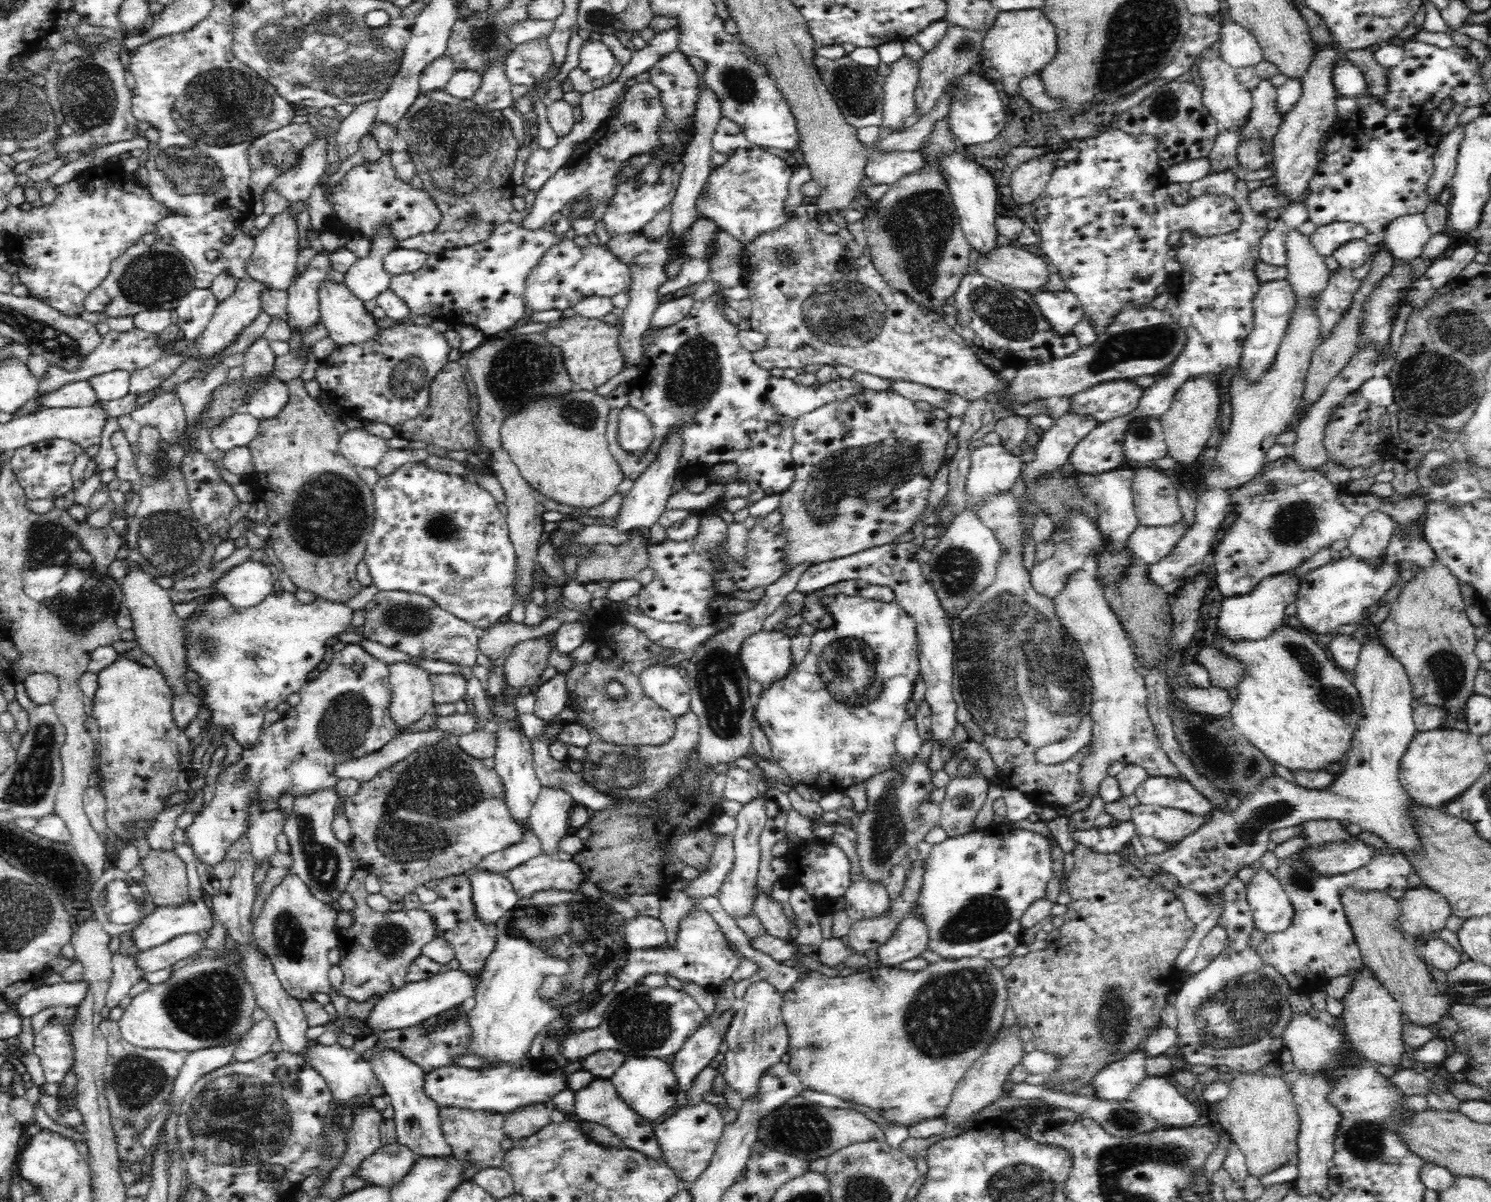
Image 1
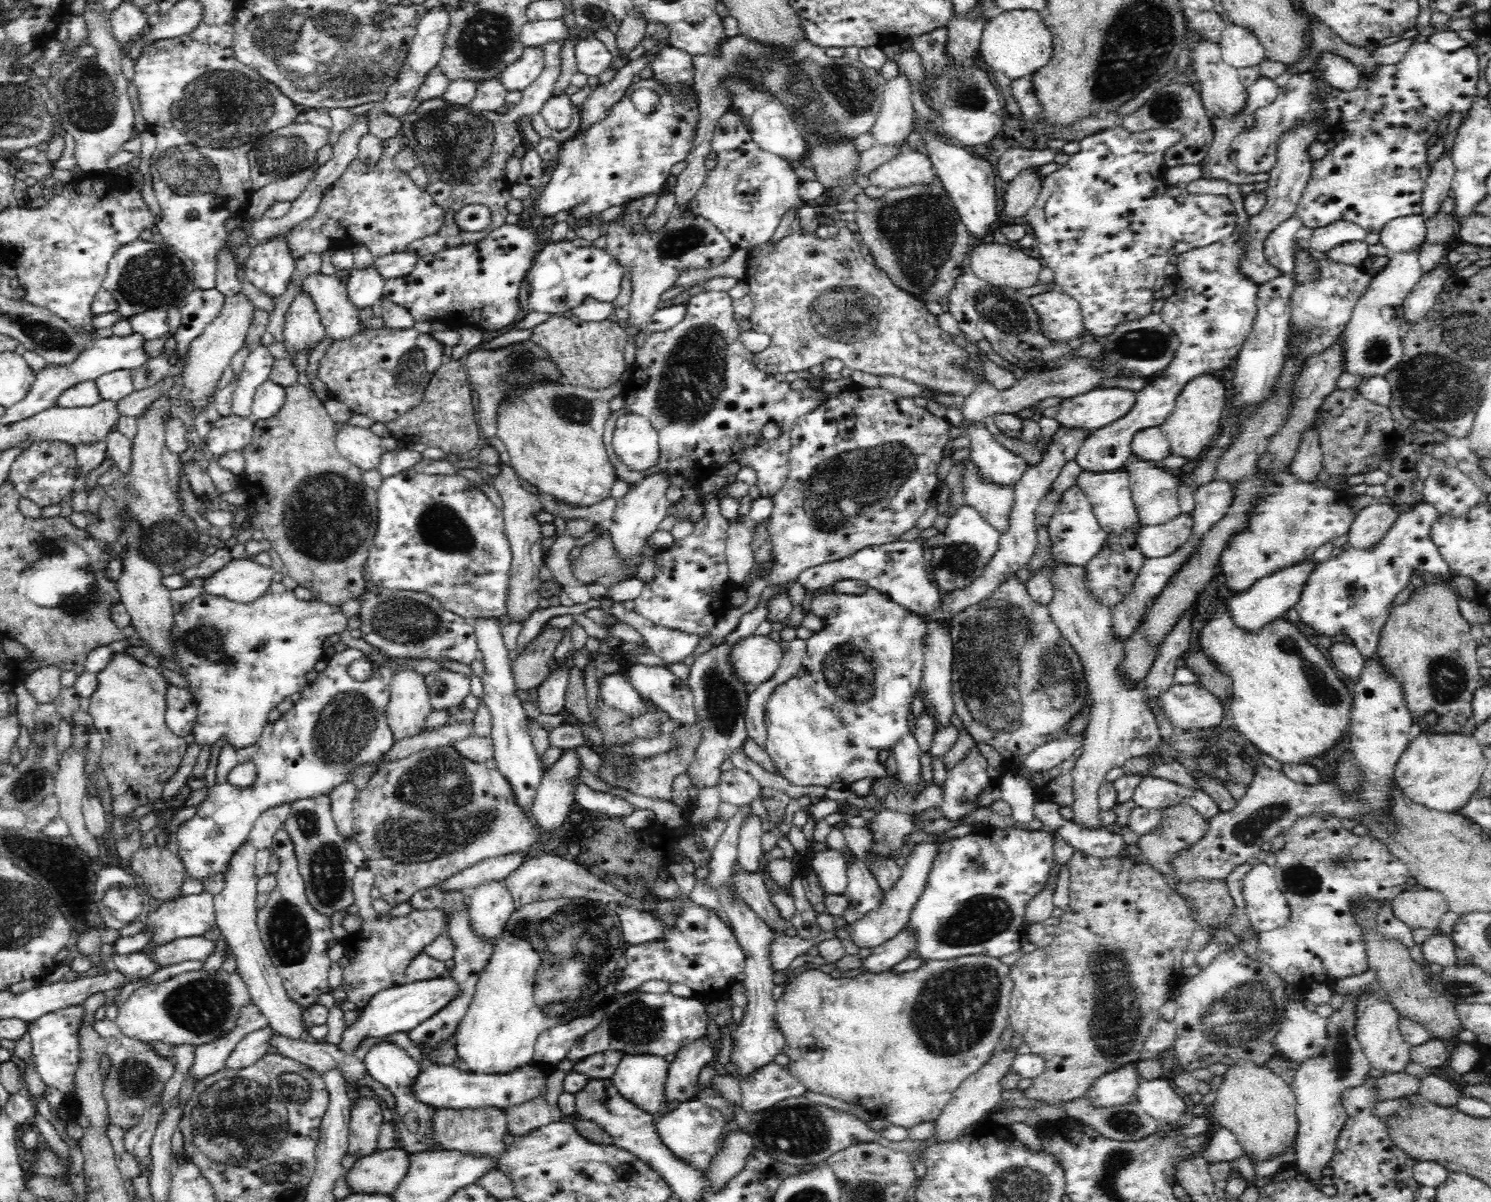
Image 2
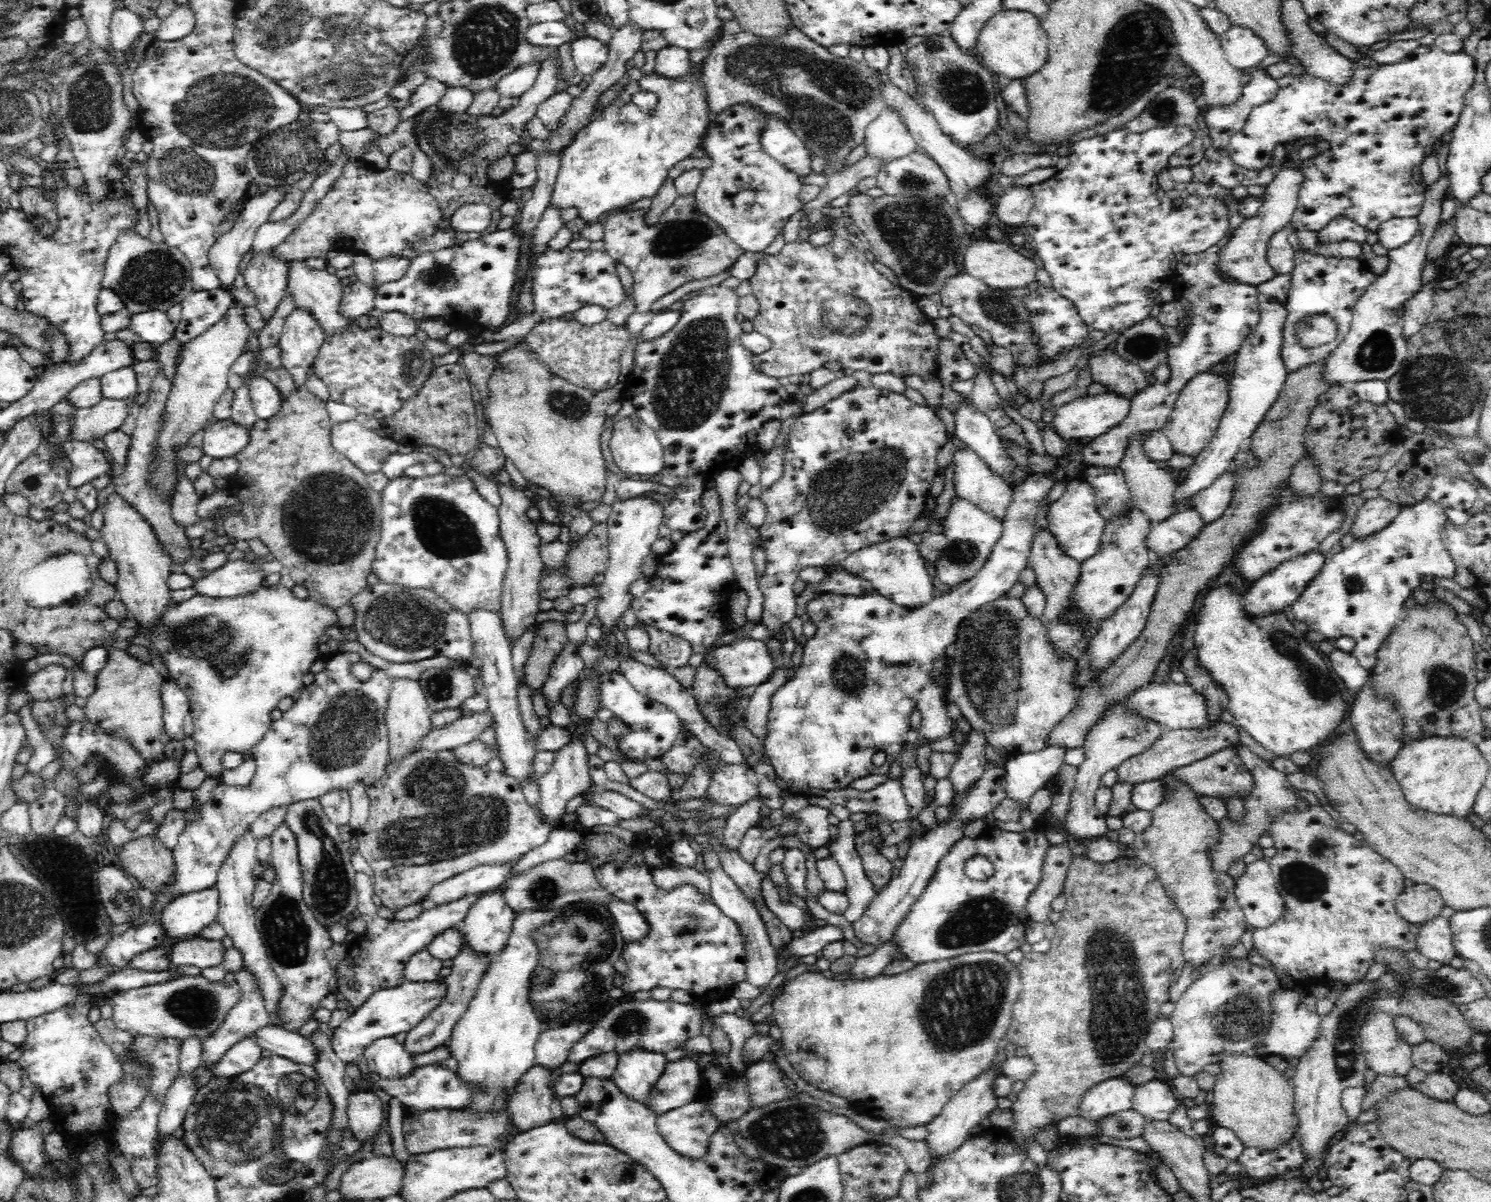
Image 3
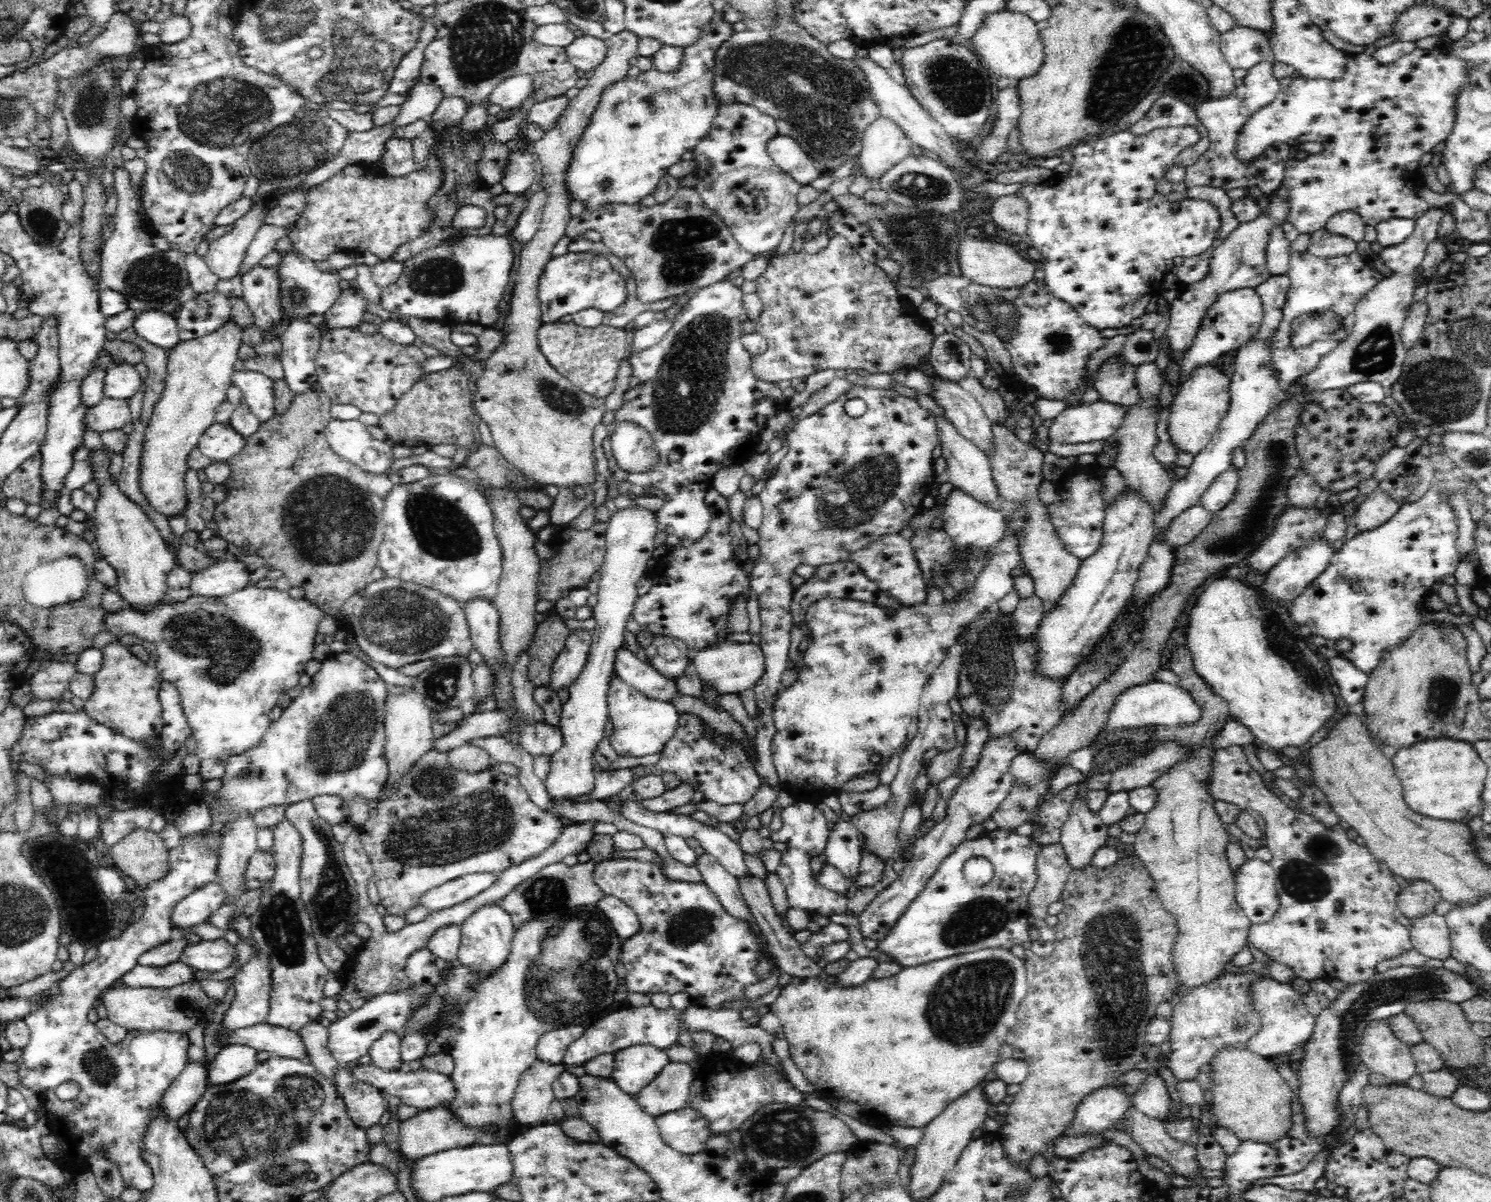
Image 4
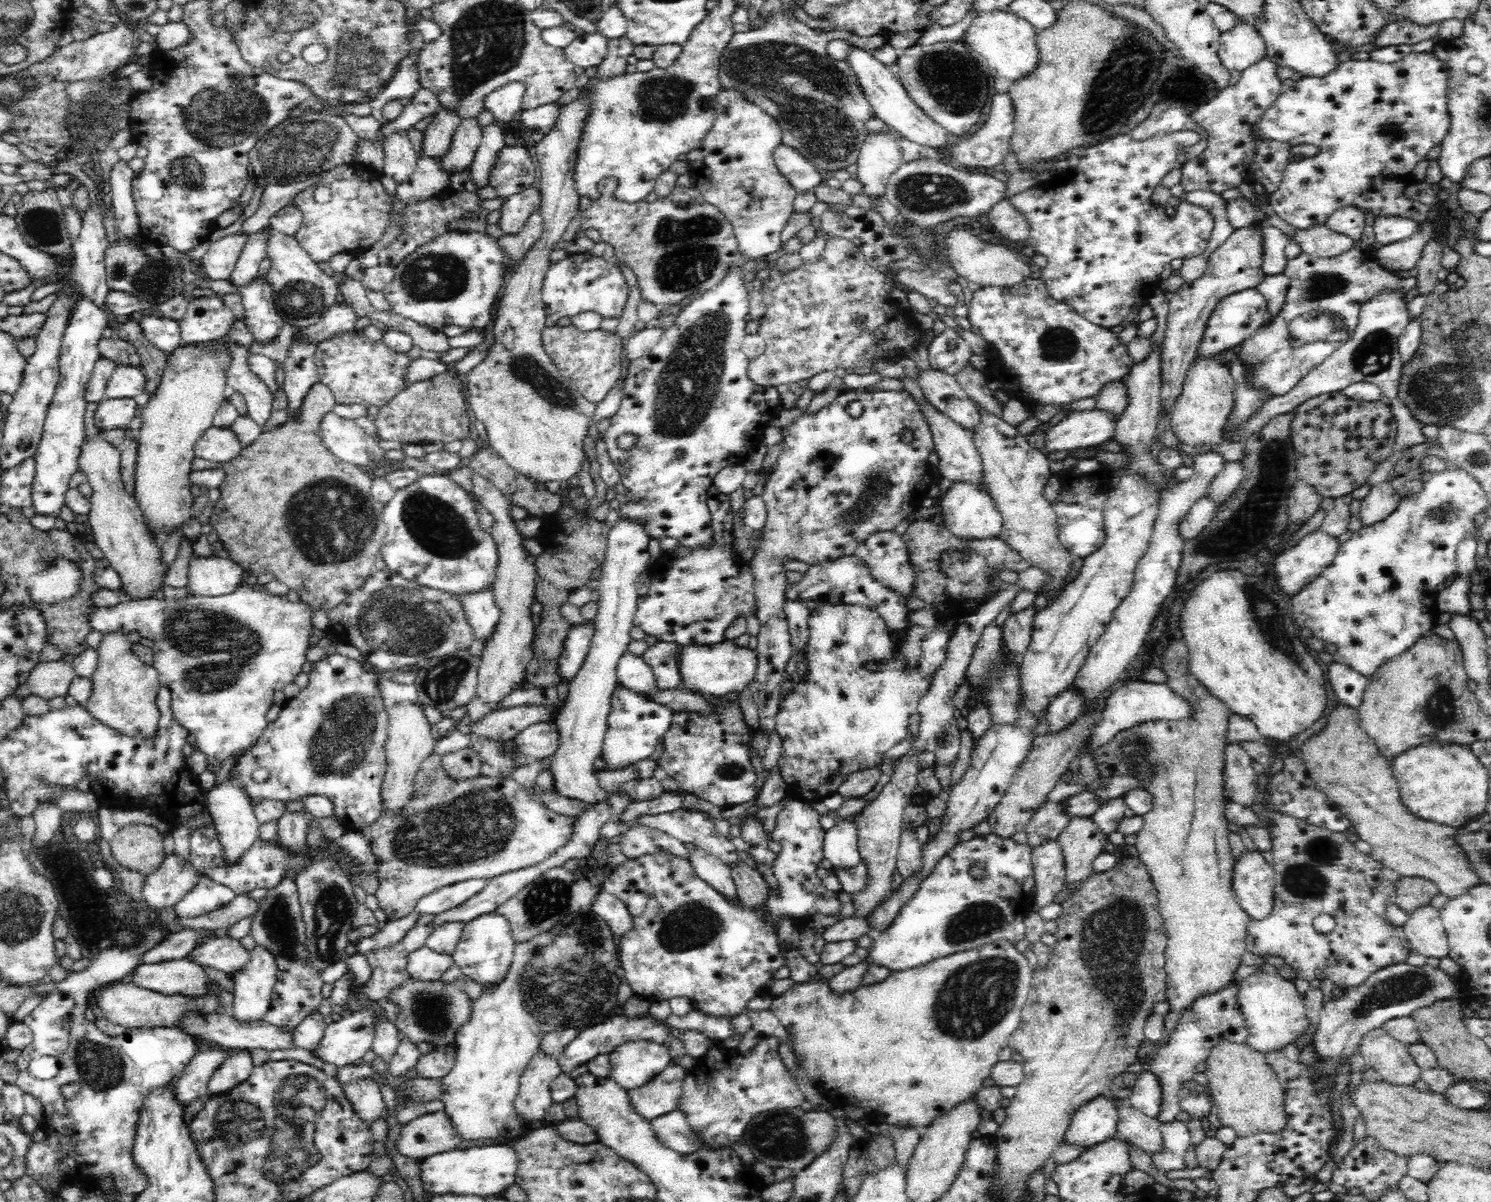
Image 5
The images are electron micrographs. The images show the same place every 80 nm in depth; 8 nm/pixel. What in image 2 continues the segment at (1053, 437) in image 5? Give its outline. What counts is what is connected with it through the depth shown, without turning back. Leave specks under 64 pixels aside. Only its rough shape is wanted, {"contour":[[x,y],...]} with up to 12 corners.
{"contour":[[1096,387],[1063,399],[1060,427],[1091,433],[1128,414],[1136,394]]}

